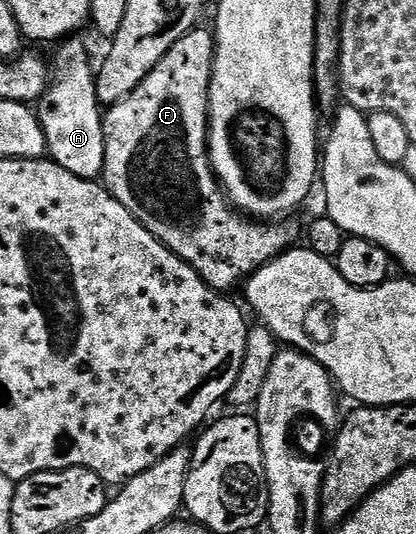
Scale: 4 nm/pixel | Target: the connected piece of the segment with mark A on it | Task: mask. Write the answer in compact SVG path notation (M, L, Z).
M79 38L64 39L58 48L55 64L53 60L54 79L37 104L37 115L47 139L47 151L50 159L69 170L69 174L77 174L77 178L82 180L98 181L105 166L105 116L95 89L97 72L93 64L91 68L87 48Z

